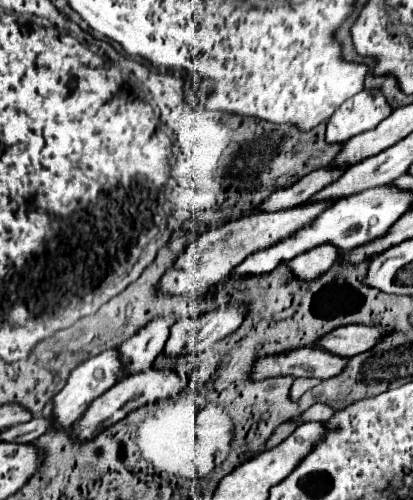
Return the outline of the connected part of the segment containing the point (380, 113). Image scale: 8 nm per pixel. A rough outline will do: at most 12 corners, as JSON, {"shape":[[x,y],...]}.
{"shape":[[376,90],[348,98],[328,120],[326,142],[344,144],[392,110]]}

